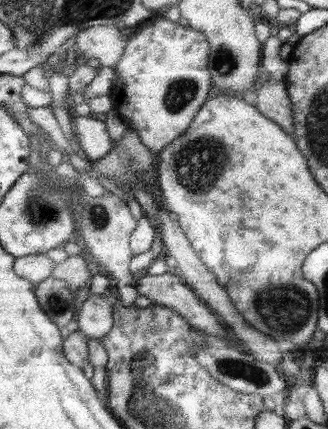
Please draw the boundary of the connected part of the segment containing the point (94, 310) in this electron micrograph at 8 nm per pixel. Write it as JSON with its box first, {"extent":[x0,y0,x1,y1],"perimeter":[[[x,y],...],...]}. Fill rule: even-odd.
{"extent":[79,293,113,340],"perimeter":[[[90,293],[79,312],[79,331],[88,339],[102,340],[113,326],[113,299]]]}

